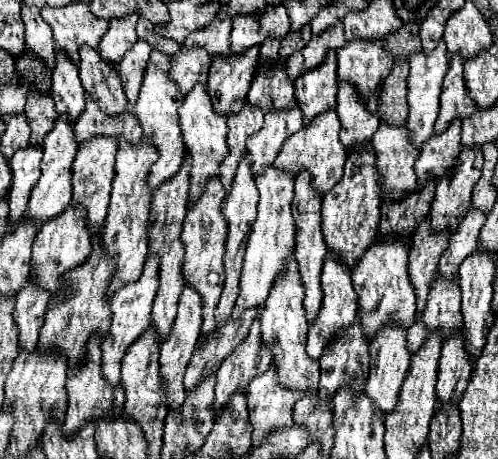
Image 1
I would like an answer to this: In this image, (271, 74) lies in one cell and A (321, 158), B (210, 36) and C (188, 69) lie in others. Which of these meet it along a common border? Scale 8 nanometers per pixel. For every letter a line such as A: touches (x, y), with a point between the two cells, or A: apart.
A: apart
B: apart
C: apart

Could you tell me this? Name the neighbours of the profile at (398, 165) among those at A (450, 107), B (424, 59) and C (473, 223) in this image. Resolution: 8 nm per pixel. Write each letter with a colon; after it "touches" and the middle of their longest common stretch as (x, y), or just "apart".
A: apart
B: touches (411, 136)
C: apart

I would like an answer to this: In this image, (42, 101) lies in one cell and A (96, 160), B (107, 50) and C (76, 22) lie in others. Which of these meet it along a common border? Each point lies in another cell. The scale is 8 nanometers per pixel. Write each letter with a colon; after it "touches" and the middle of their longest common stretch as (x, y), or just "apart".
A: apart
B: apart
C: apart

